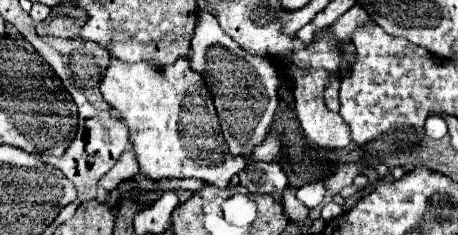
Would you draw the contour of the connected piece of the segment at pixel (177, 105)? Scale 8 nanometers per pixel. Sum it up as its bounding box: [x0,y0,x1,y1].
[101,58,243,188]

